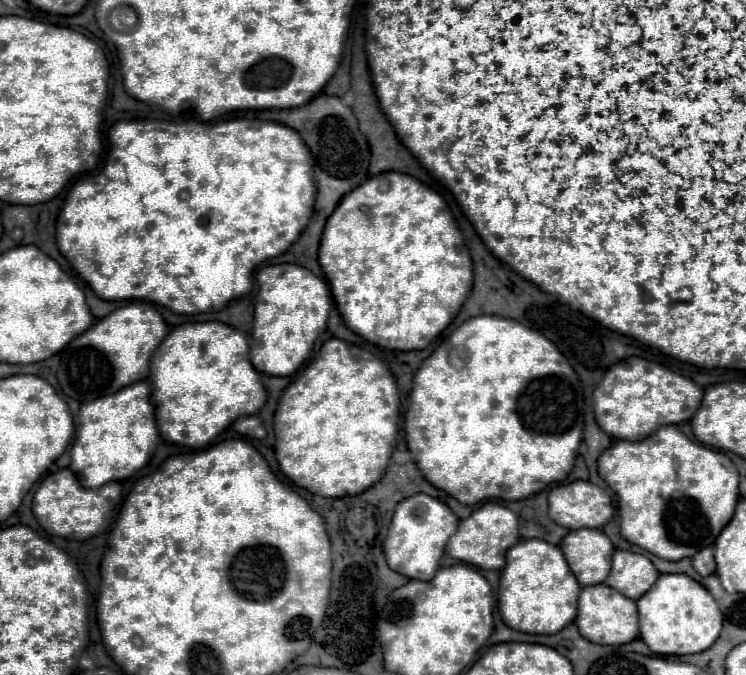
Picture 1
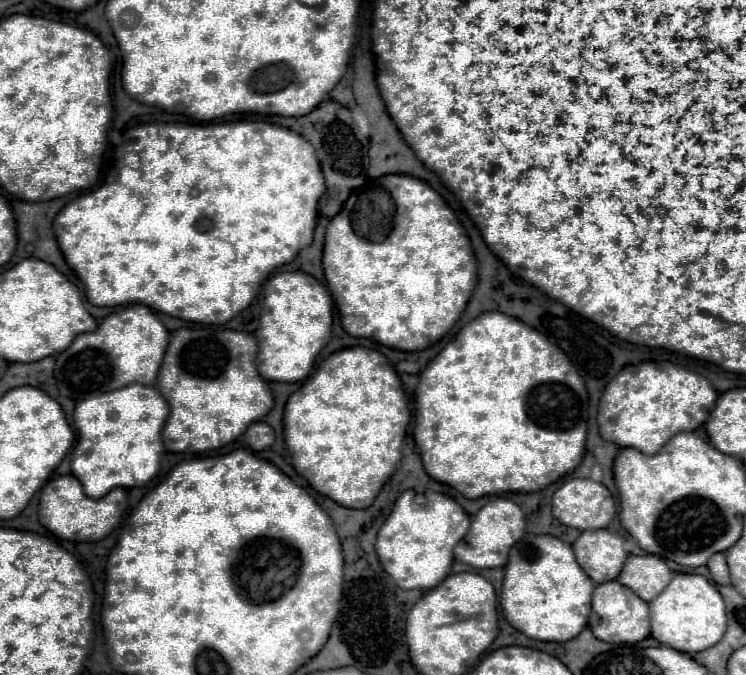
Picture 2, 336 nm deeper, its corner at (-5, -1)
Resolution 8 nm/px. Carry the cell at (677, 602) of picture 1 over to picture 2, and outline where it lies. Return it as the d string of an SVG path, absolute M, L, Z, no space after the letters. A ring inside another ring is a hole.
M678 573L670 585L648 603L652 629L650 635L662 645L668 645L682 653L696 653L716 645L726 631L726 609L718 589L702 575Z

